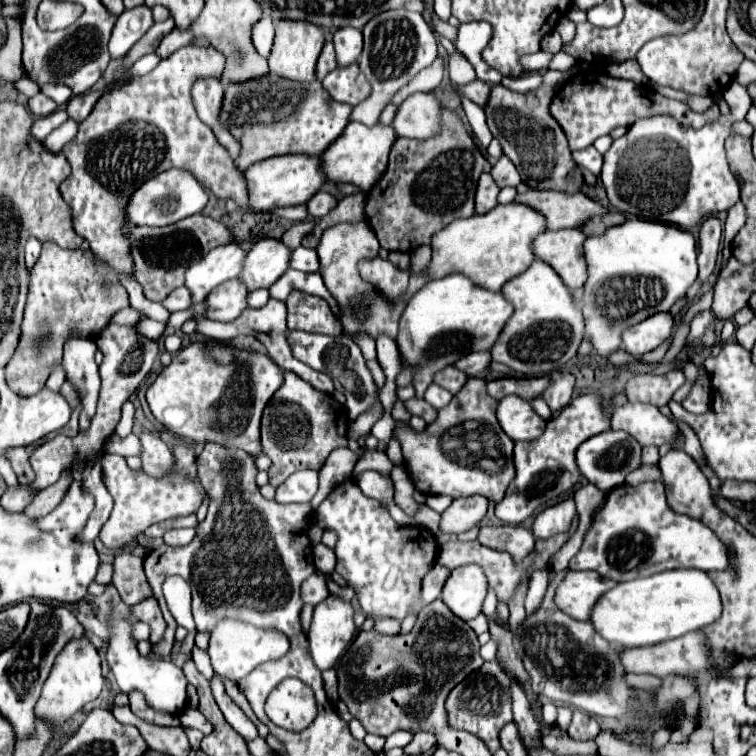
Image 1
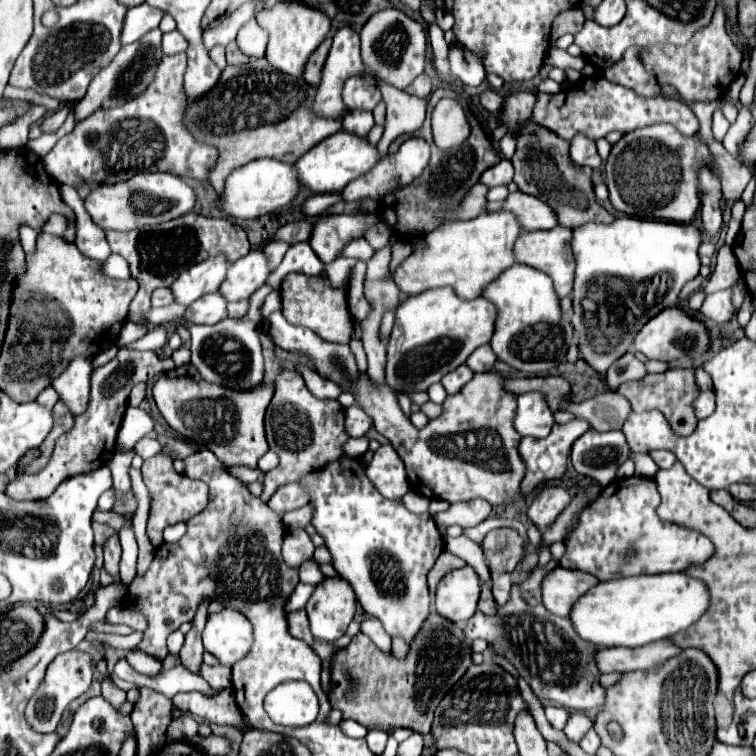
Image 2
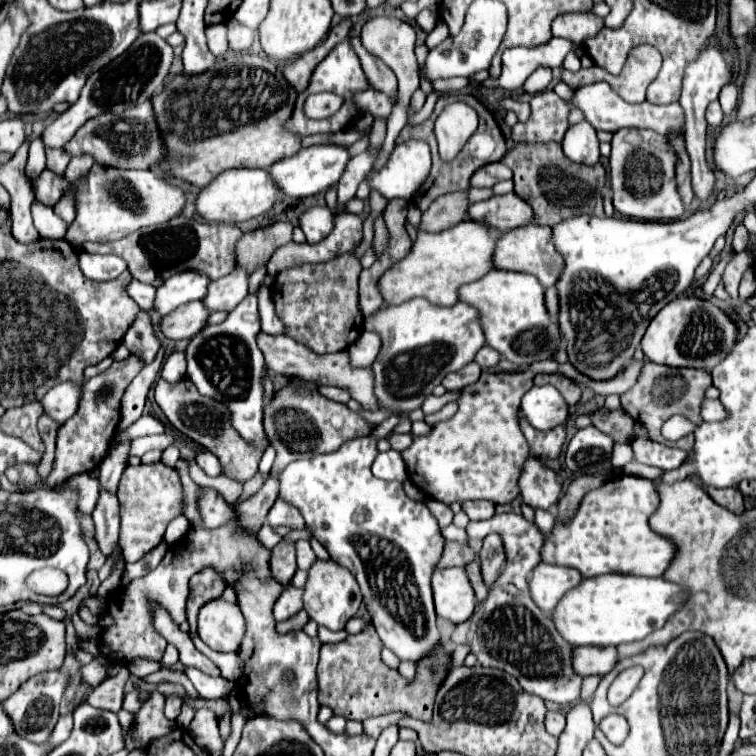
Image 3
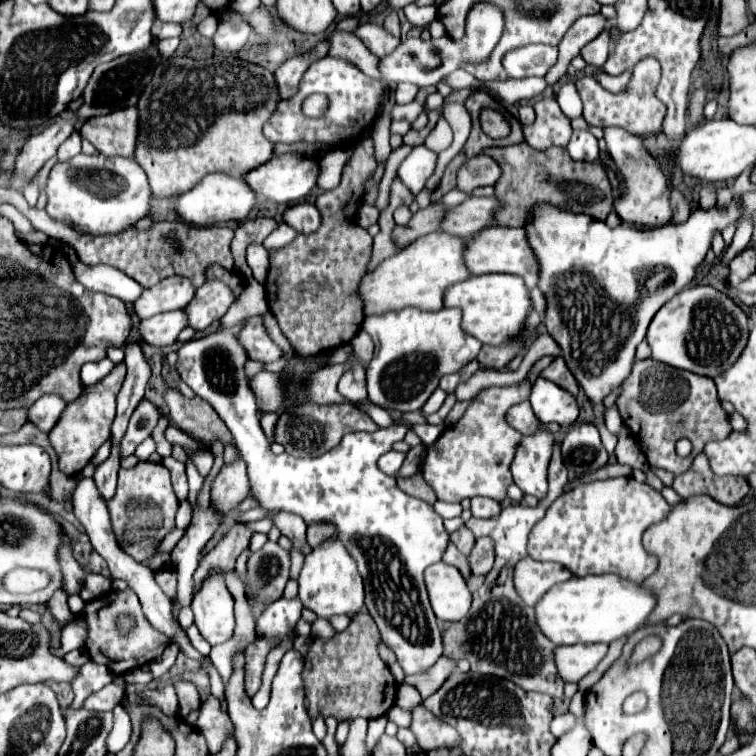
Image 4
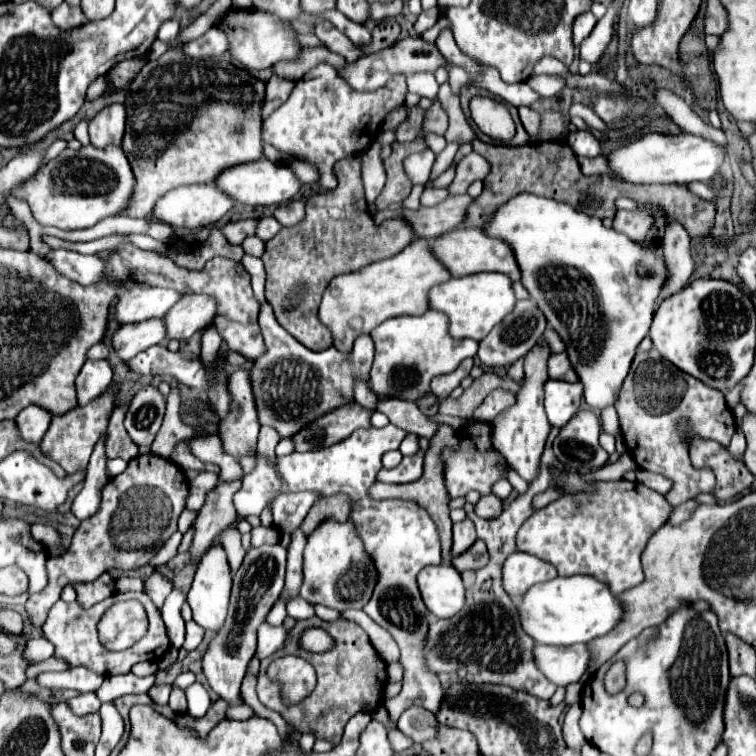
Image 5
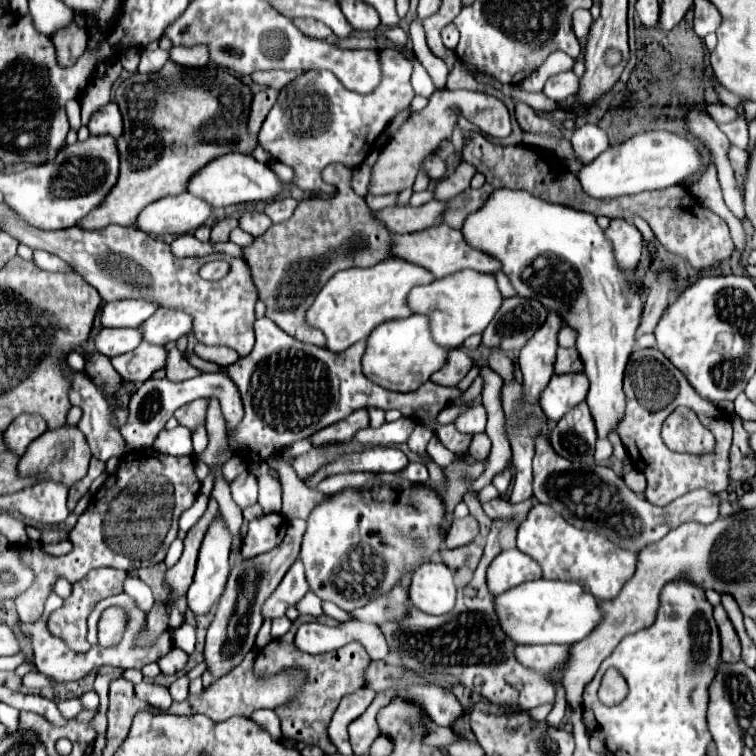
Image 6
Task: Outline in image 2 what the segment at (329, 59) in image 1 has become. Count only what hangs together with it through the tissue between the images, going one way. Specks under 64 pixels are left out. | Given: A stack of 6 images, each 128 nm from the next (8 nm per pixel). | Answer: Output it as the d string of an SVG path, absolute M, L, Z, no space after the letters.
M328 36L320 48L316 48L316 52L310 56L308 64L306 64L306 72L304 72L304 80L312 86L318 86L320 84L320 78L322 78L322 68L324 68L324 62L328 58L328 50L330 50L330 44L332 44L332 38Z

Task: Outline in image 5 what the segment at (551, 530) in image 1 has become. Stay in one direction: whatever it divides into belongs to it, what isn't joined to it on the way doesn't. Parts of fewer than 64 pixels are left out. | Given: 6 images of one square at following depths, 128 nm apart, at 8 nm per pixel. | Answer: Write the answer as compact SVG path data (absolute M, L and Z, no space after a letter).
M538 344L536 348L532 348L532 352L528 356L524 356L524 386L522 390L516 394L516 404L504 412L504 416L500 416L500 420L492 422L492 430L494 430L494 438L492 442L496 444L496 448L504 454L508 466L520 476L524 478L528 484L532 480L536 480L538 472L540 472L540 458L544 452L544 444L548 440L548 434L552 430L546 412L544 412L544 392L542 392L542 384L548 378L546 374L546 360L548 360L550 352L544 344Z

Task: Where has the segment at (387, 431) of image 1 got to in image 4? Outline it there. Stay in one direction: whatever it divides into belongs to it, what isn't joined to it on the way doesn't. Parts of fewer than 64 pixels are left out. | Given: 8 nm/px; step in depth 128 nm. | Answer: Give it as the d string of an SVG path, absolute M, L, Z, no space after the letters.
M390 450L390 452L386 452L386 454L380 456L378 468L380 468L384 474L388 474L388 476L396 476L396 474L400 472L404 460L406 460L406 454L404 454L404 452L394 452L394 450Z

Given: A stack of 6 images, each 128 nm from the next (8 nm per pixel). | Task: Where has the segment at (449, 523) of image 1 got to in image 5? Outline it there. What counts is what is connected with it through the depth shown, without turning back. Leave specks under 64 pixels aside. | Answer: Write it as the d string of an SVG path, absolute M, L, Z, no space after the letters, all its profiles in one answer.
M482 496L478 502L476 502L476 508L474 512L480 516L480 518L496 518L500 516L502 512L502 500L498 496Z

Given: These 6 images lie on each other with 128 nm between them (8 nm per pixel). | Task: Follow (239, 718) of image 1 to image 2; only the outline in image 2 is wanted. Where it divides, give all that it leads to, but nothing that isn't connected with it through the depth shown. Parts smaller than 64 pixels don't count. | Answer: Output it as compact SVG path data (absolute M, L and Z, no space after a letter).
M202 664L202 678L210 684L210 688L214 690L224 690L228 686L232 686L232 676L230 676L230 668L224 666L206 666Z

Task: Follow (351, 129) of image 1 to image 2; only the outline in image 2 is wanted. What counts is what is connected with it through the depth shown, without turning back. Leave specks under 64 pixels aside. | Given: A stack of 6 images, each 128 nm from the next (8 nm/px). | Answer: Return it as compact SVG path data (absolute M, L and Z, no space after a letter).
M340 130L334 136L324 138L312 150L308 150L296 162L296 168L300 172L302 186L310 188L314 194L320 194L320 192L342 192L348 182L368 174L380 160L382 160L382 154L378 152L378 148L374 144L368 142L366 136L358 136L354 132Z

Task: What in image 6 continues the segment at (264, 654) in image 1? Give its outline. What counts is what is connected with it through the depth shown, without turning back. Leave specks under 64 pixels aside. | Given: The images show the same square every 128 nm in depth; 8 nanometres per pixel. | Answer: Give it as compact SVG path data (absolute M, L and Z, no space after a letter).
M220 518L214 520L208 530L200 548L194 582L188 590L188 608L200 616L208 614L214 604L218 604L230 574L230 534Z

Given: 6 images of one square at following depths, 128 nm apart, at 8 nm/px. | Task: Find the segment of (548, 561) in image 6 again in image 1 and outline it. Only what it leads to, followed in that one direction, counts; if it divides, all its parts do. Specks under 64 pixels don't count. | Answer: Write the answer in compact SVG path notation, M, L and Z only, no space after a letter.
M646 482L638 486L618 486L606 496L606 504L602 512L596 516L592 528L588 530L582 550L570 560L570 570L594 570L604 578L628 582L636 576L652 576L674 568L698 568L704 572L728 570L728 562L730 560L726 546L720 542L720 538L716 538L716 534L706 524L686 514L672 512L666 500L664 486L660 482Z

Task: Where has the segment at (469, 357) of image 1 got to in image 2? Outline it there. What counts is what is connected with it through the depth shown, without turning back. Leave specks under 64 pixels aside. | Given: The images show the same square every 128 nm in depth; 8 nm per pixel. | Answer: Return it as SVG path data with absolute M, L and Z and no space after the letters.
M480 346L466 360L466 366L474 372L488 372L488 370L492 370L494 362L496 362L496 354L492 352L492 348L490 346Z

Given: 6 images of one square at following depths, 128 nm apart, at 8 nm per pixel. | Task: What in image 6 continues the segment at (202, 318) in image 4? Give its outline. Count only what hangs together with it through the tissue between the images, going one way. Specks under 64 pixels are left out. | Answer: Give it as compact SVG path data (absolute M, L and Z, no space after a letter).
M158 308L154 316L142 324L142 332L146 342L164 346L166 342L178 340L192 332L192 316L184 310Z

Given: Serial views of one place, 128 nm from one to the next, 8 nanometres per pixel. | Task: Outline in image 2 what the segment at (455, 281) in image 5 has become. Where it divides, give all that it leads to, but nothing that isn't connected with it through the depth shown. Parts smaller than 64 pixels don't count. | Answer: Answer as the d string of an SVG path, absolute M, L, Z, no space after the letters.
M514 264L484 290L484 298L498 308L496 330L490 340L498 360L532 376L546 376L552 368L562 364L572 344L574 326L562 320L560 298L548 274L526 264Z

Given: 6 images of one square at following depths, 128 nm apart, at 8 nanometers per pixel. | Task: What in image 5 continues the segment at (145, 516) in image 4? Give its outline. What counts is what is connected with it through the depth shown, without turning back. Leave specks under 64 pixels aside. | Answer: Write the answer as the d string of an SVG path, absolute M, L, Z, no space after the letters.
M138 456L138 480L146 482L146 518L130 520L130 536L114 536L114 526L112 526L112 516L118 510L120 498L124 498L126 490L132 490L134 476L118 476L112 478L104 492L102 492L102 506L100 506L100 516L94 516L92 520L86 520L80 524L72 538L72 546L66 550L62 556L52 556L48 558L48 586L38 592L30 594L26 602L26 612L32 618L36 626L42 626L50 608L60 600L62 588L70 582L82 582L82 580L96 580L102 572L110 570L112 566L118 568L140 568L146 566L154 554L160 550L160 546L176 532L176 522L178 516L184 510L184 502L188 496L188 482L182 472L174 462L168 462L160 456Z

